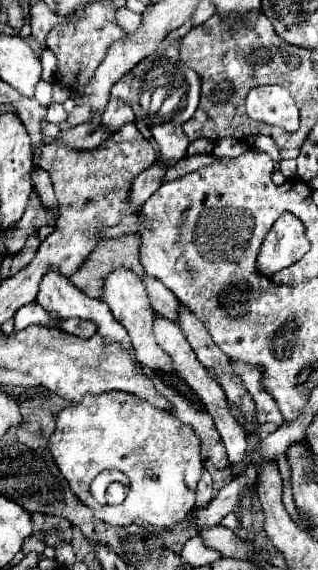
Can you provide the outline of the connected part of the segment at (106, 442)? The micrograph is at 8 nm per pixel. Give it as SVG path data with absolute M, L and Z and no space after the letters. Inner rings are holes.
M128 392L88 394L80 404L62 410L56 418L56 432L50 438L48 450L72 492L94 510L98 520L114 526L148 522L166 528L184 520L196 504L196 486L204 474L200 438L192 428ZM112 468L128 476L130 494L118 506L102 506L92 498L90 482L102 470Z

